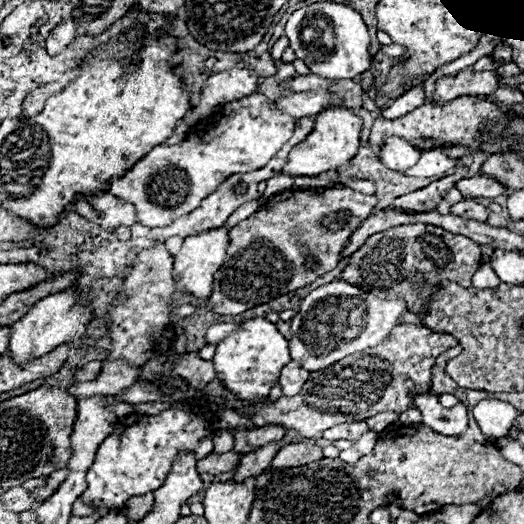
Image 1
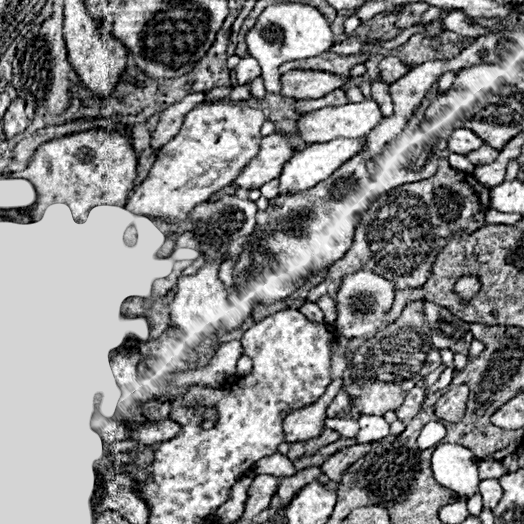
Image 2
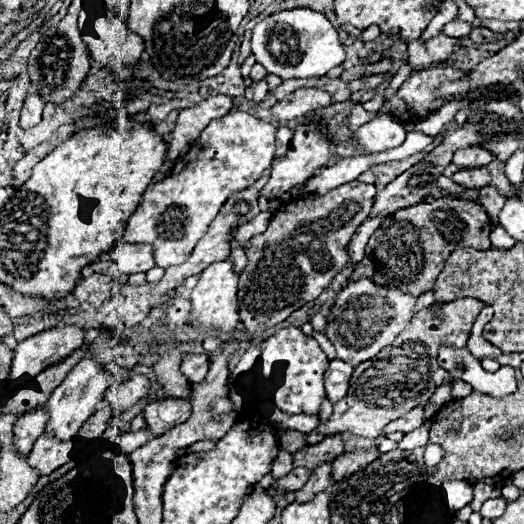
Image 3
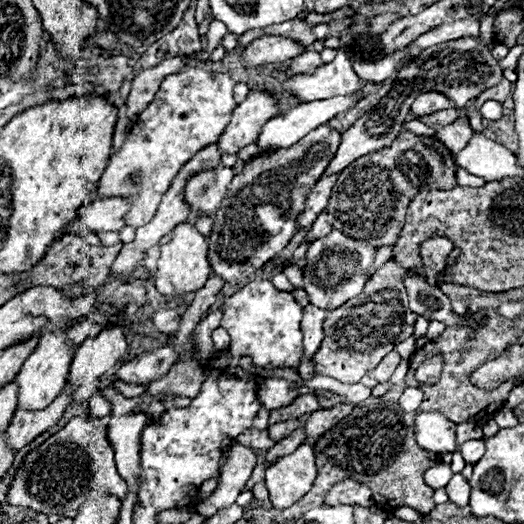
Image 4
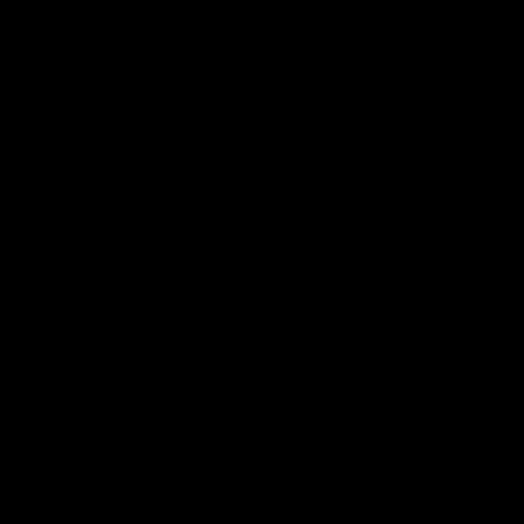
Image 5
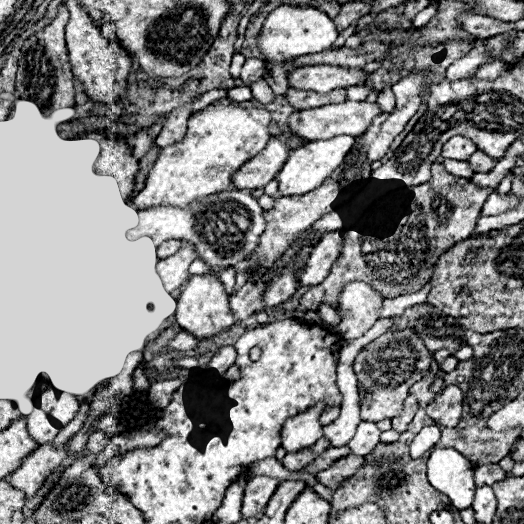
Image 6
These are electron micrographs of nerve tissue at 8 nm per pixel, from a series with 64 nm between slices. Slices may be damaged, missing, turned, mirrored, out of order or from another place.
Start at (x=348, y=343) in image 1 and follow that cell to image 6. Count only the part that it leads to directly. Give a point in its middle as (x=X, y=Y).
(x=359, y=304)

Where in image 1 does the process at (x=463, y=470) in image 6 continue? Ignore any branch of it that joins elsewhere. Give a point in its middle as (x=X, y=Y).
(x=380, y=519)

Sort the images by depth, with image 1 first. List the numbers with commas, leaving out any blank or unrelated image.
1, 3, 4, 2, 6

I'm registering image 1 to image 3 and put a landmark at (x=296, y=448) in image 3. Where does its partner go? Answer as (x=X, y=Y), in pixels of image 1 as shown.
(x=236, y=435)

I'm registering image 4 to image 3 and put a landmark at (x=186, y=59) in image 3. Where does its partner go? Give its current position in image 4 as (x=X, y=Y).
(x=142, y=16)

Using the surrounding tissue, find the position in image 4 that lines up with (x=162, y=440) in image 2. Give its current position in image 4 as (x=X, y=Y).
(x=140, y=419)

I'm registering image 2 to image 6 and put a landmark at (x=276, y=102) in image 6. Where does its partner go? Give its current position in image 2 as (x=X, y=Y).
(x=271, y=106)

